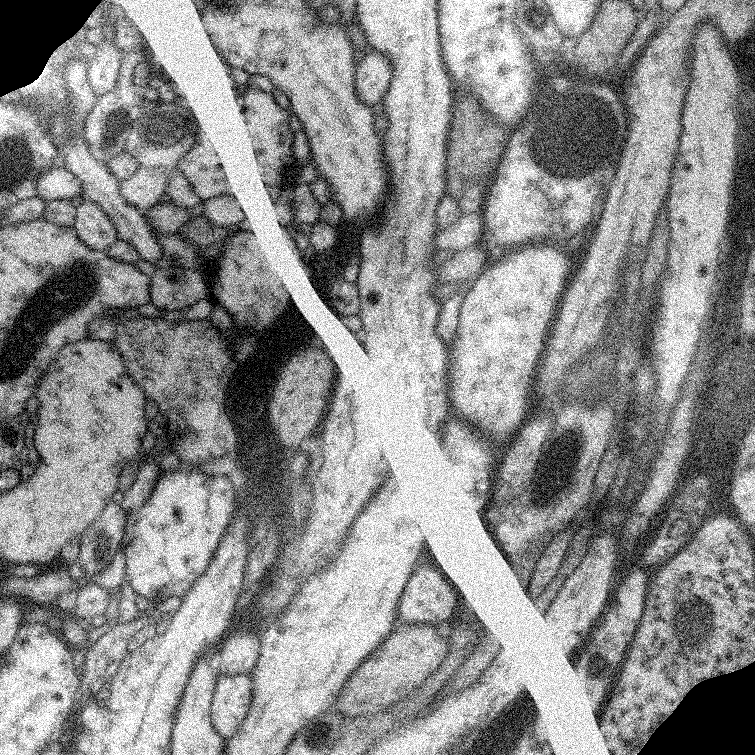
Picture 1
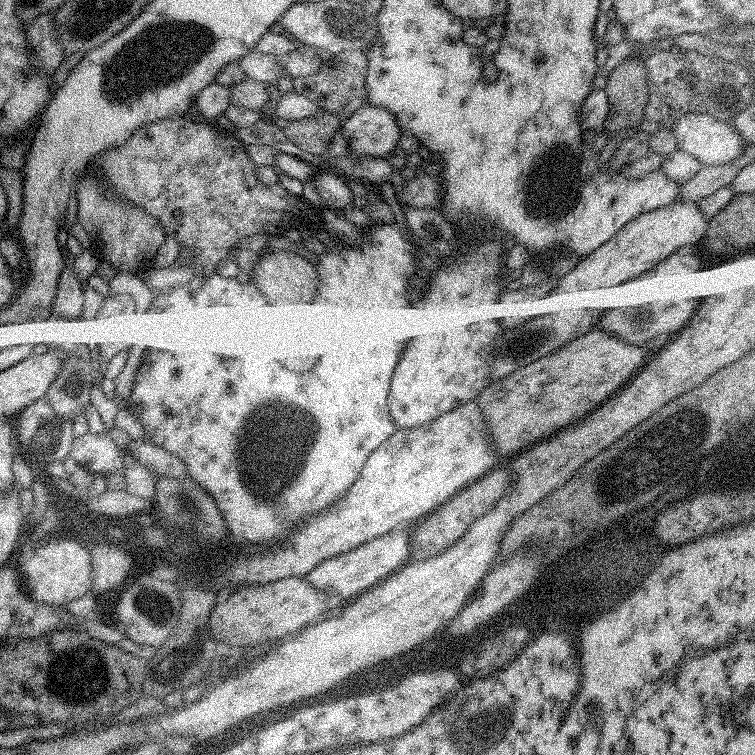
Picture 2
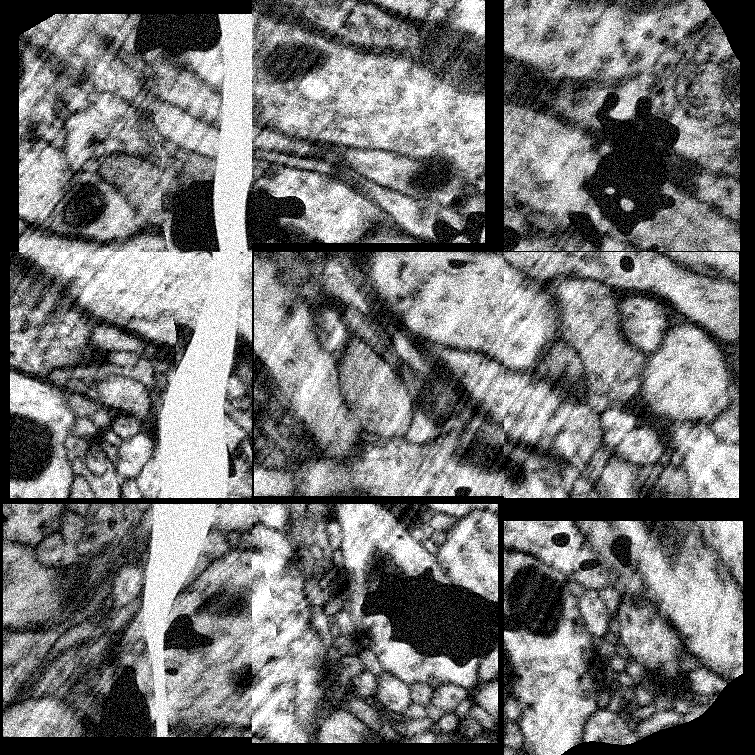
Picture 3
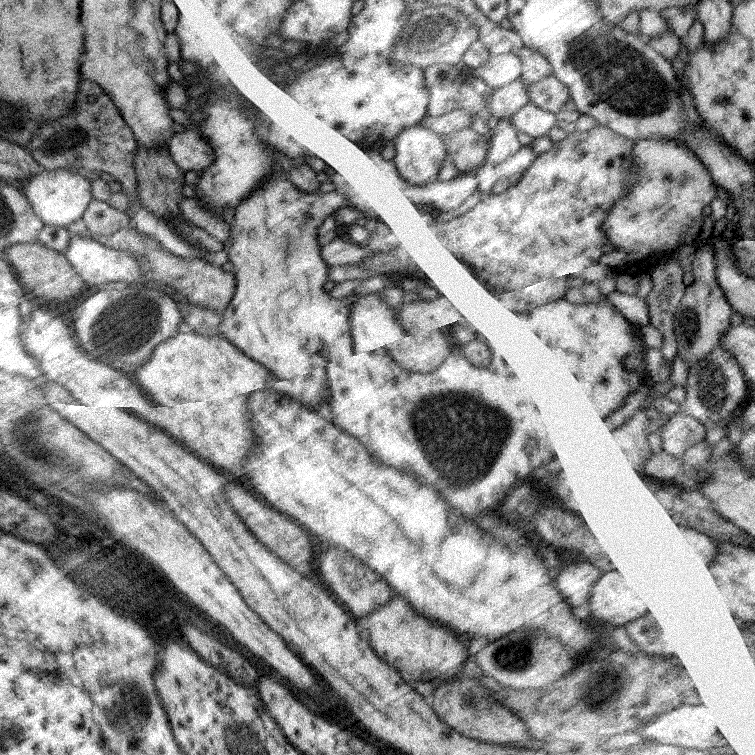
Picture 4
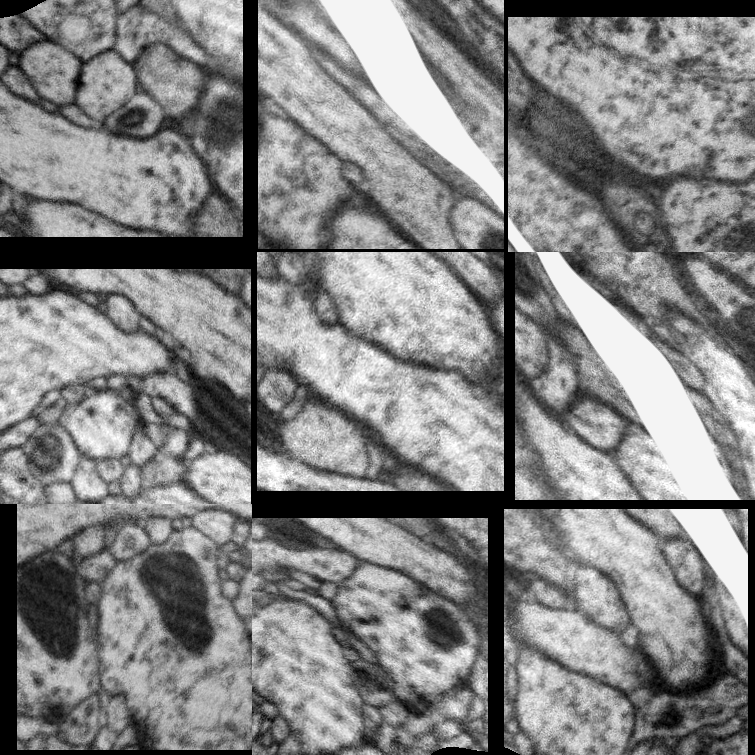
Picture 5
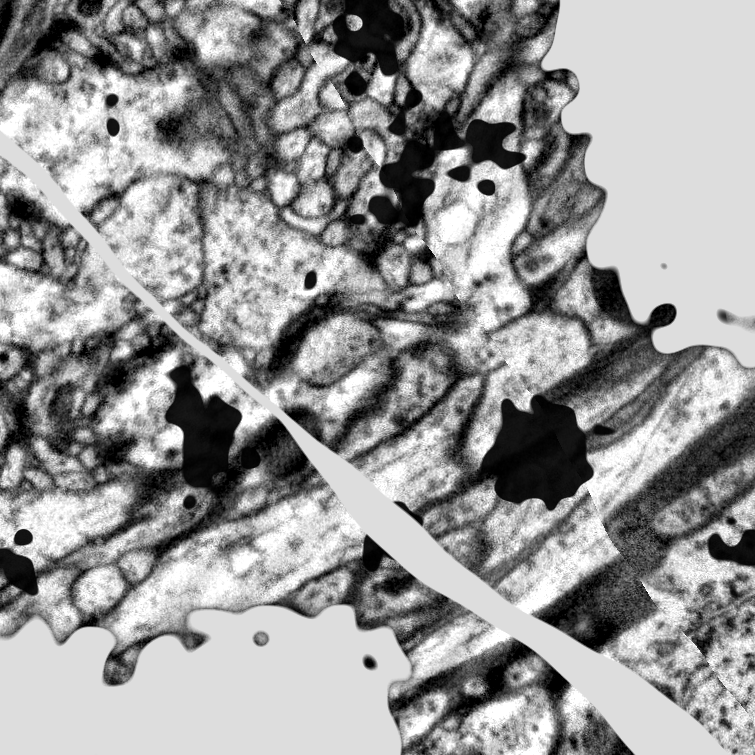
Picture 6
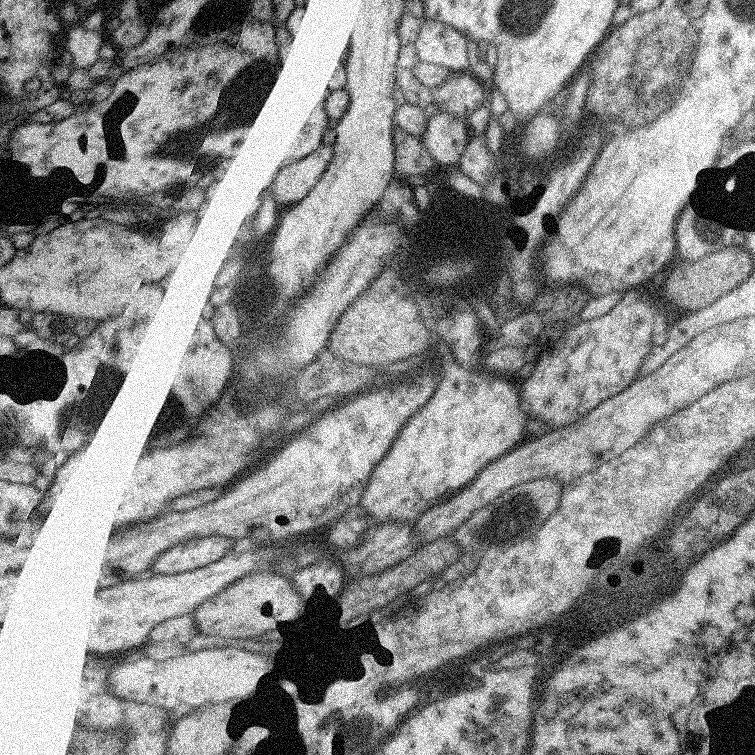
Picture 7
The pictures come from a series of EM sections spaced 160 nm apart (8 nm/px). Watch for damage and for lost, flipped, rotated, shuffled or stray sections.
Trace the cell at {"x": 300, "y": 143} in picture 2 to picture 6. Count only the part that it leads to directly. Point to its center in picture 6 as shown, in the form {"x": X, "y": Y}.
{"x": 354, "y": 165}

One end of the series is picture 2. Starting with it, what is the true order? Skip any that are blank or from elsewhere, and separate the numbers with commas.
2, 4, 6, 1, 5, 7, 3

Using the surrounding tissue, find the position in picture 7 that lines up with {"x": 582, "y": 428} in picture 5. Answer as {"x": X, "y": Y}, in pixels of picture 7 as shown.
{"x": 330, "y": 555}

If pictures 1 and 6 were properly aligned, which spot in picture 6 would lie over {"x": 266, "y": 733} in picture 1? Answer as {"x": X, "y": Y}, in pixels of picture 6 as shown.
{"x": 124, "y": 628}

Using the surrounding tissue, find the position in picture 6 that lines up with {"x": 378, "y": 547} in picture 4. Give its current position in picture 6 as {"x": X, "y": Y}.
{"x": 327, "y": 552}

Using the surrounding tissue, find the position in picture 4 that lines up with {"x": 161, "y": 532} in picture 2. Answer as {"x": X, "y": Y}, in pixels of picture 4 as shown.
{"x": 542, "y": 550}

